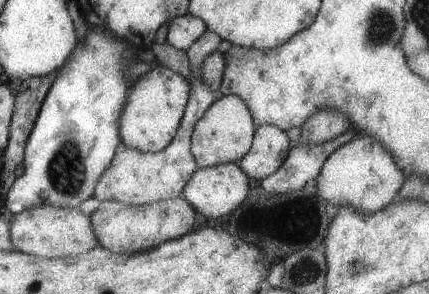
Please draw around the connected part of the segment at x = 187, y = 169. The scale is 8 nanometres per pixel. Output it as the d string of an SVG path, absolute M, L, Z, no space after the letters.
M205 29L205 32L186 50L193 83L188 92L188 99L176 135L173 136L171 142L165 148L154 153L144 153L127 147L123 148L121 152L115 152L109 166L97 179L93 194L77 207L82 213L85 213L85 216L89 216L99 203L105 201L117 201L126 205L139 206L160 200L168 201L181 196L185 183L197 170L195 159L190 151L190 136L193 125L201 118L205 109L219 96L217 92L210 91L198 76L200 62L204 56L217 48L220 41L220 36Z

